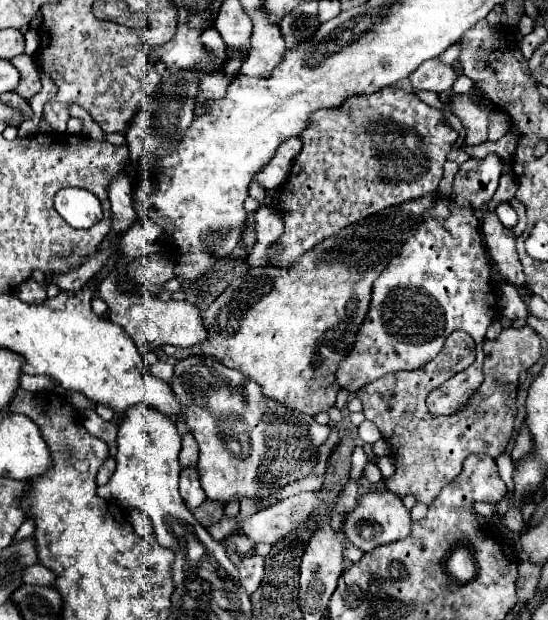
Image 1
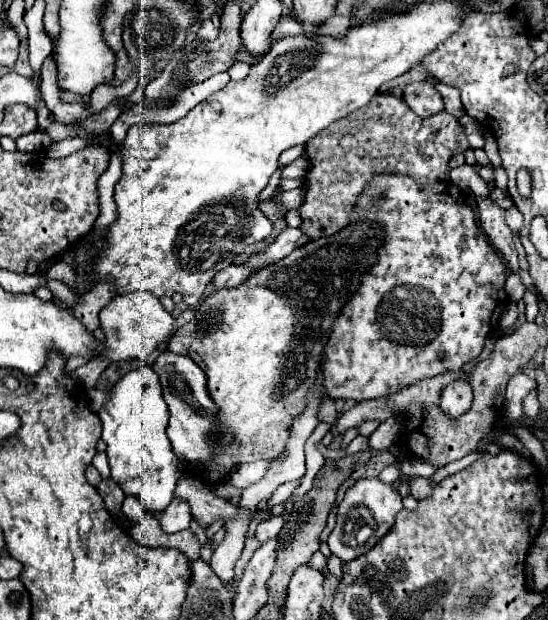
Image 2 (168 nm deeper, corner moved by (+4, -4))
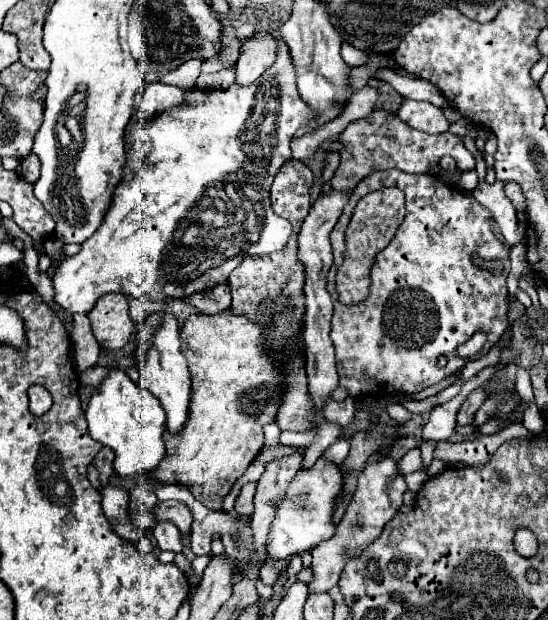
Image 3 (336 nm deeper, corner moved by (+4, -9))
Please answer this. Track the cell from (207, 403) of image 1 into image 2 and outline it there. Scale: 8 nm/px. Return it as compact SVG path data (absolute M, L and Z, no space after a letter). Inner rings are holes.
M164 351L158 355L158 359L152 365L154 373L160 377L162 385L162 397L170 411L170 423L168 423L168 439L174 447L176 457L188 465L194 461L210 461L212 457L212 445L208 445L208 433L212 431L210 423L216 415L216 405L210 401L210 395L206 395L206 377L204 371L186 355L176 355L170 351Z

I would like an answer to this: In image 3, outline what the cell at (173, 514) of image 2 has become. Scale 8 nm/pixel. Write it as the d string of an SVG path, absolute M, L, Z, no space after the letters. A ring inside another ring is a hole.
M158 522L152 536L158 538L160 550L172 550L172 552L182 550L182 534L180 534L178 526L174 526L172 522Z

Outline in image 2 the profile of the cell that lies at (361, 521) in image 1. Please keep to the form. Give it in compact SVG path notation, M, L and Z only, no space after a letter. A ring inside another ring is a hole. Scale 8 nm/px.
M378 477L358 479L344 495L344 499L338 505L338 519L336 527L330 533L328 547L332 555L336 555L342 563L352 561L364 553L368 553L382 537L388 533L394 525L396 513L402 509L402 497L398 489L392 485L382 483Z

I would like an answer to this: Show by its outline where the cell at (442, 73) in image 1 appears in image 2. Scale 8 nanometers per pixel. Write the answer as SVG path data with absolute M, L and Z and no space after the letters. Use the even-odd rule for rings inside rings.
M420 81L420 83L406 85L402 99L422 119L444 111L444 101L442 101L440 93L434 89L434 85L430 81Z

